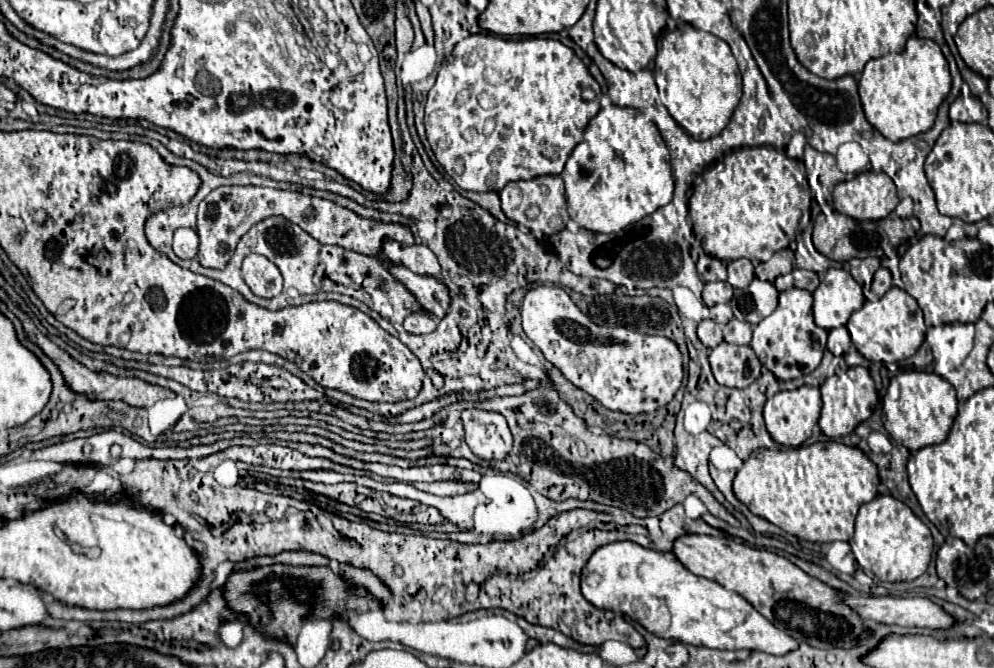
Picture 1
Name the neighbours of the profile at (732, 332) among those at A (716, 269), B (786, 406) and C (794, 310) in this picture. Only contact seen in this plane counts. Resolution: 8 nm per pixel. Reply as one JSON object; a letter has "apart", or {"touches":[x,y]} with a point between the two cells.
{"A":"apart","B":"apart","C":{"touches":[752,335]}}

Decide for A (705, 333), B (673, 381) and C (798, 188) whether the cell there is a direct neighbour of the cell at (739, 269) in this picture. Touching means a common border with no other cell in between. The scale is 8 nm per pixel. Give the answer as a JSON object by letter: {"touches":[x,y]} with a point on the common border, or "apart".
{"A":"apart","B":"apart","C":{"touches":[747,259]}}

